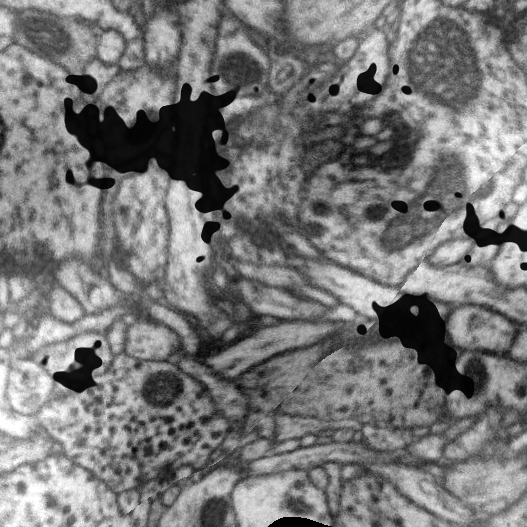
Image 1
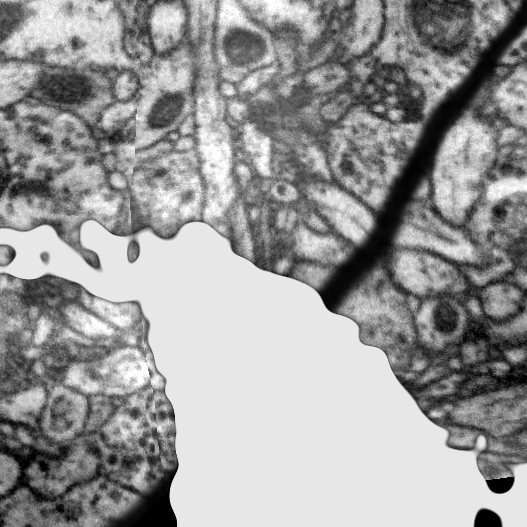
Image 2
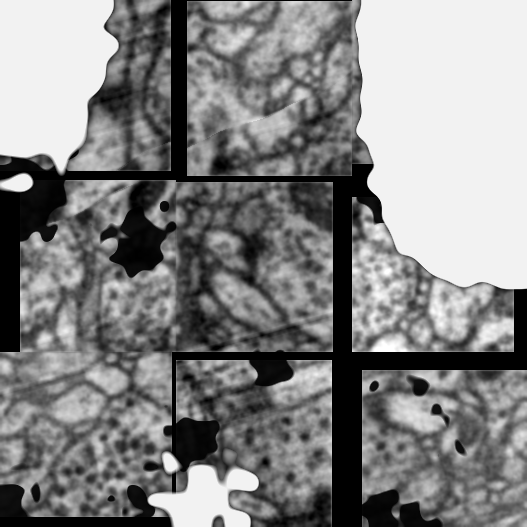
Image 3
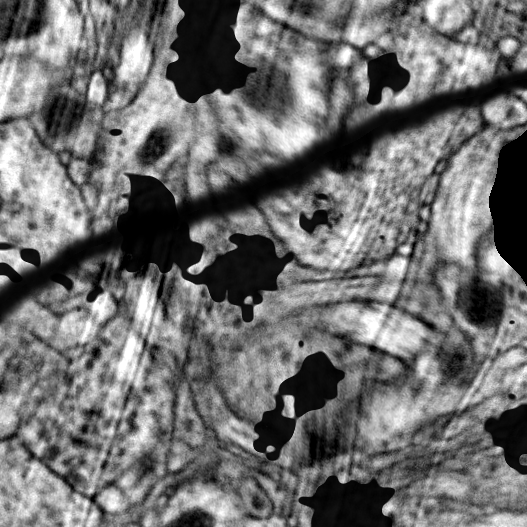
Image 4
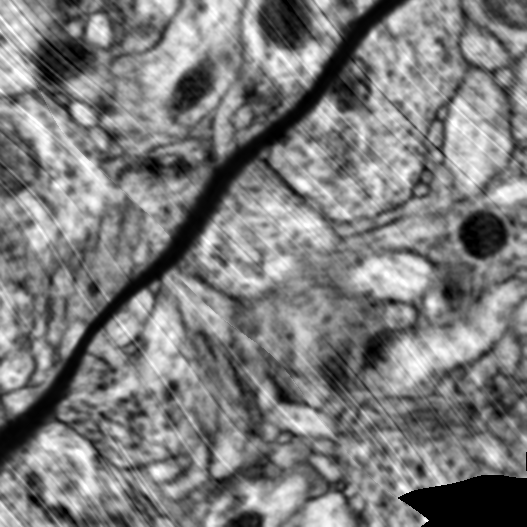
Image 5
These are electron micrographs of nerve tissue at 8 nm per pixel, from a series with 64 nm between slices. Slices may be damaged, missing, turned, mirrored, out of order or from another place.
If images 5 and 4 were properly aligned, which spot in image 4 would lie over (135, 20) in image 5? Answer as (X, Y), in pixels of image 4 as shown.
(120, 77)

